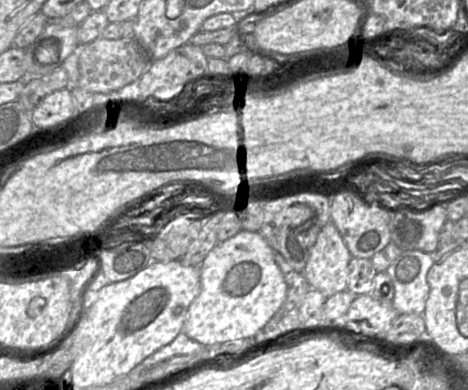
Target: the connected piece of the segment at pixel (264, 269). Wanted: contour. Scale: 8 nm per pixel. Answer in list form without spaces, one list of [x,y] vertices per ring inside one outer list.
[[[242,230],[218,242],[199,266],[201,289],[183,325],[190,339],[203,346],[254,336],[285,301],[287,285],[274,260],[274,251],[260,234]]]

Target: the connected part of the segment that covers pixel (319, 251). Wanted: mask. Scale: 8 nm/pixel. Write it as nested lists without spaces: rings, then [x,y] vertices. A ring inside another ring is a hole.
[[[329,221],[319,232],[302,273],[310,288],[330,297],[347,289],[351,258],[342,236]]]

